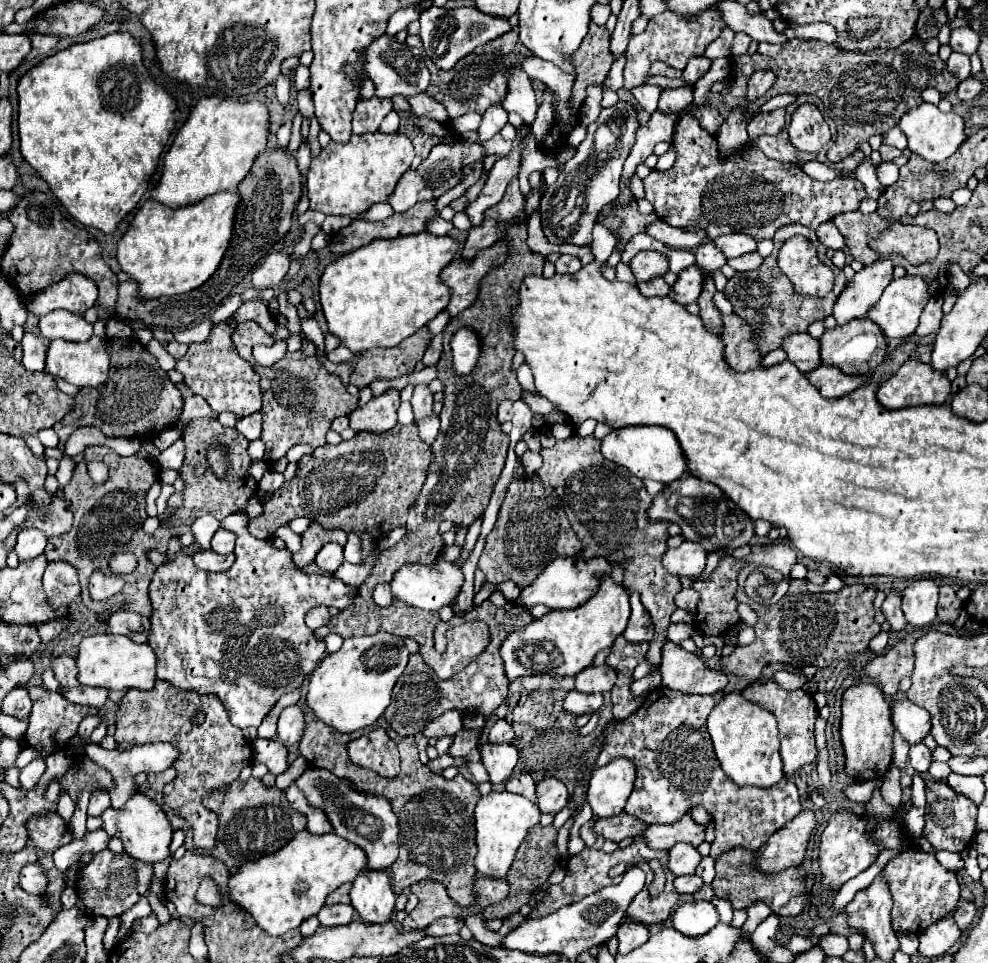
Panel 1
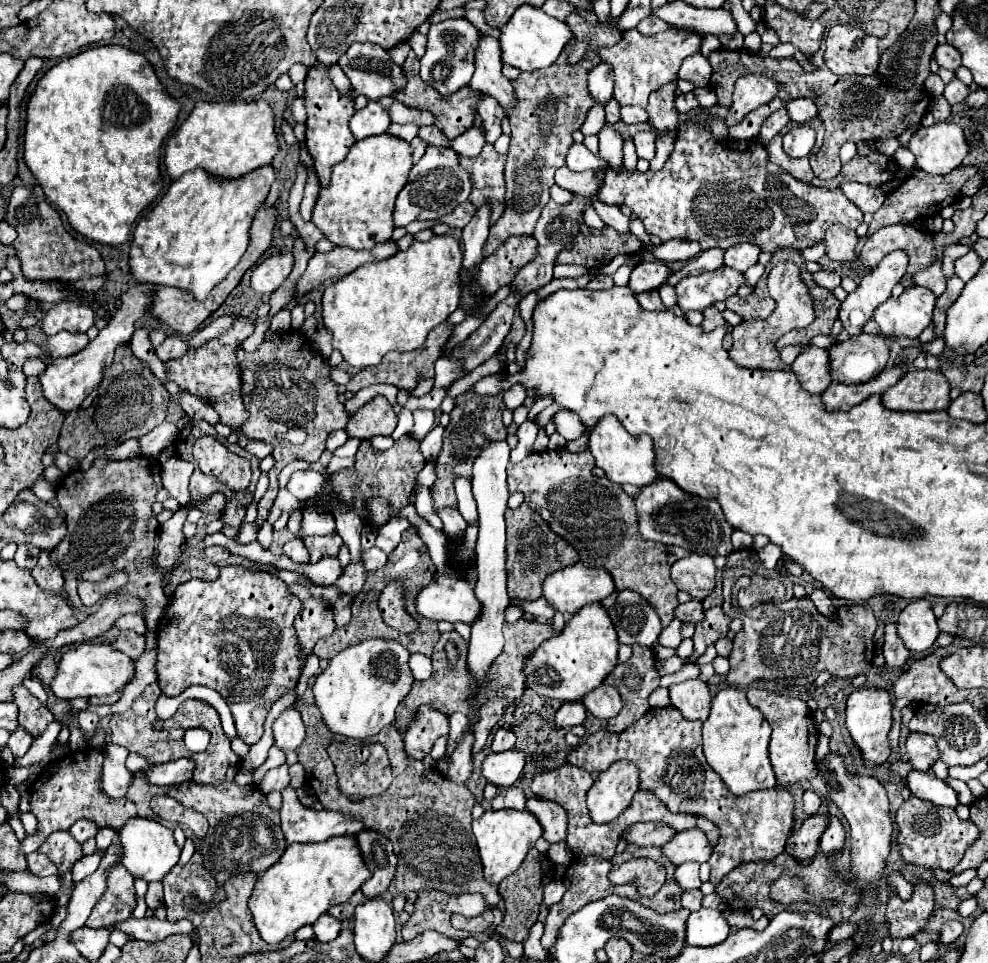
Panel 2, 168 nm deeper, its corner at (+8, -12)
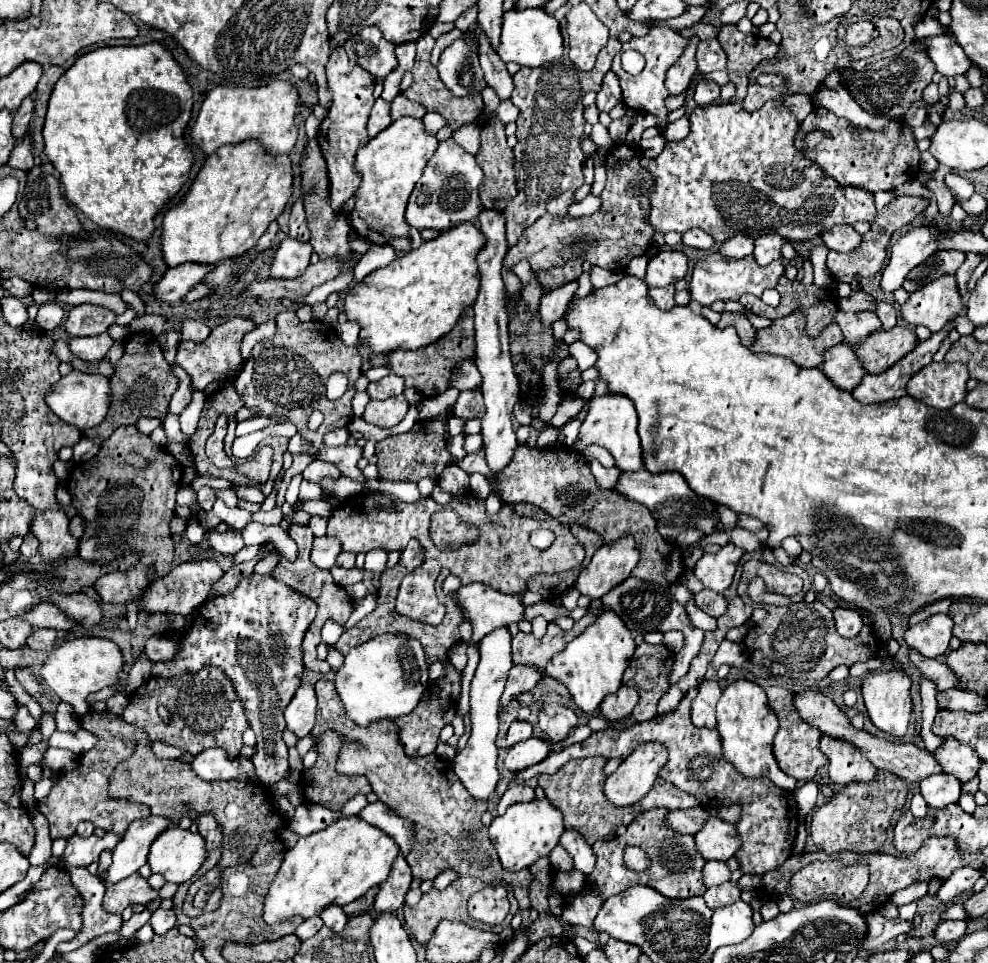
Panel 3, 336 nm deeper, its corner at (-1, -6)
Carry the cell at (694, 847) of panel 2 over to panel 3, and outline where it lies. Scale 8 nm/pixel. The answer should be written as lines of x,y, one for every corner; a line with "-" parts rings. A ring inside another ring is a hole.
711,817
705,823
705,829
695,835
697,849
705,859
729,861
741,847
741,837
733,823
727,823
719,817

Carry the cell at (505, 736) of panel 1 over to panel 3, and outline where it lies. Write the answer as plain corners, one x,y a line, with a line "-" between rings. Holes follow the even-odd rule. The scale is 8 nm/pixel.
513,721
511,727
509,727
509,733
507,733
507,745
513,747
515,743
519,743
523,739
529,739
531,735
533,735
531,723
527,723
527,721

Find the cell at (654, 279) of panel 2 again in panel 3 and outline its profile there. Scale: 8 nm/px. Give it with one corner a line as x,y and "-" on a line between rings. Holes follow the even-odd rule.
661,251
649,261
645,281
649,287
665,287
677,283
685,275
687,257
681,251

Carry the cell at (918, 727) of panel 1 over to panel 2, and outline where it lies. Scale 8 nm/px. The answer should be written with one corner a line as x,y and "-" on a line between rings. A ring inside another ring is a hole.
908,733
904,745
906,745
908,761
914,769
928,771
930,765
938,759
936,741
928,733

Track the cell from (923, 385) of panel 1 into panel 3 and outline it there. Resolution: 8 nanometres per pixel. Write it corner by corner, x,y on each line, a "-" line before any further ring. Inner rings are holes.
929,363
907,383
907,393
929,407
949,409
967,395
969,369
963,363

